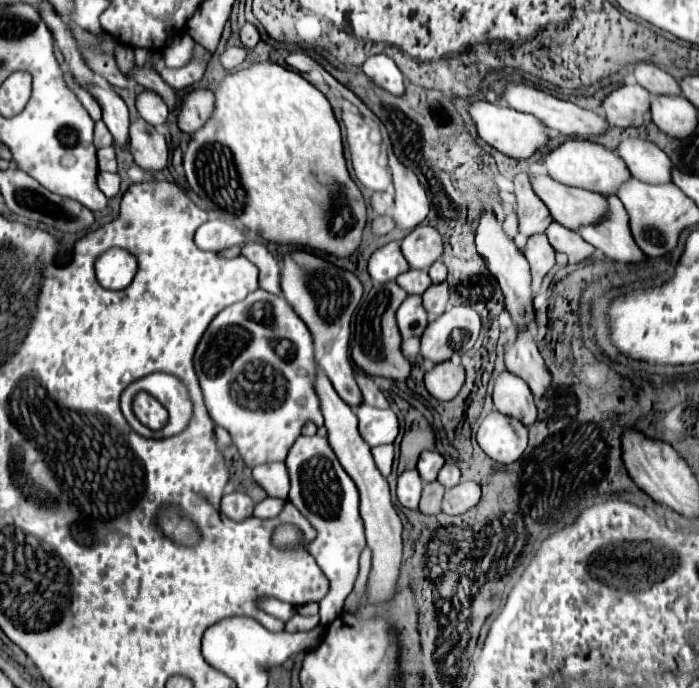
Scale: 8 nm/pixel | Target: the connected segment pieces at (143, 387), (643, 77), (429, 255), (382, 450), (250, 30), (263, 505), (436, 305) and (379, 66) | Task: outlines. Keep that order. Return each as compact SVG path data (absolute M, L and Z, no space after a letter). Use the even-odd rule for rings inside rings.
M156 372L156 374L150 374L150 376L138 380L138 382L133 382L124 390L122 414L138 434L142 434L146 438L166 438L166 436L180 434L180 430L184 430L184 426L188 424L188 420L192 416L192 404L190 404L188 392L180 380L176 380L174 376ZM141 391L154 396L168 410L168 422L164 428L150 430L148 426L140 424L138 418L134 416L132 400Z
M646 62L636 64L634 76L636 76L636 82L652 94L682 96L680 82L674 76L670 76L668 72L664 72L662 68L658 68L656 64L646 64Z
M416 226L402 240L402 254L412 268L428 270L442 256L442 238L432 226Z
M384 444L384 446L374 446L372 448L372 456L374 462L378 466L378 470L382 472L382 476L386 478L392 470L392 460L394 460L394 446L392 444Z
M244 24L242 30L240 30L240 38L242 38L242 44L246 48L254 48L258 42L260 42L260 34L258 34L258 28L254 24Z
M266 498L260 504L256 504L254 516L258 516L258 518L274 518L274 516L280 514L282 506L284 506L284 500L280 500L280 498Z
M448 282L432 284L424 294L424 308L428 312L428 320L436 320L440 314L444 314L446 304L448 304Z
M376 54L370 56L364 62L364 74L382 90L394 94L394 96L402 96L406 86L404 86L404 76L398 70L398 66L394 64L392 58L388 58L386 54Z

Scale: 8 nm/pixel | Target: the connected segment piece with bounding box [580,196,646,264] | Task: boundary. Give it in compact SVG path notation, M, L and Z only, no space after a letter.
M608 196L608 218L596 226L582 228L580 236L614 262L632 264L646 260L646 254L630 234L628 214L618 196Z

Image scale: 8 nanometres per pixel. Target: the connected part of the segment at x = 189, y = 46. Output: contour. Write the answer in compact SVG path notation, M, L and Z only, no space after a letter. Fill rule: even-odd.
M182 34L164 48L164 64L170 68L182 68L192 60L192 54L194 54L194 40L188 34Z

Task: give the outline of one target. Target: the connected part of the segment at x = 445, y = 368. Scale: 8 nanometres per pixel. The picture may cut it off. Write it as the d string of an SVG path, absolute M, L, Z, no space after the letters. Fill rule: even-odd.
M454 354L448 358L448 362L434 364L434 368L426 372L424 382L436 400L452 400L464 384L464 368L460 364L460 356Z

